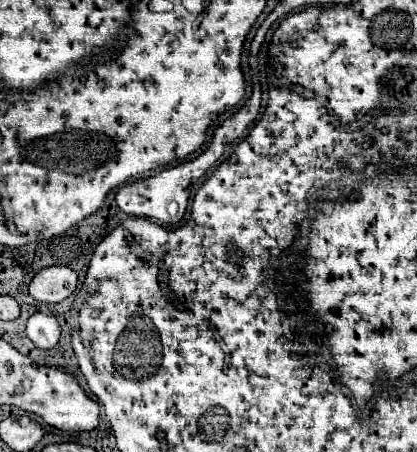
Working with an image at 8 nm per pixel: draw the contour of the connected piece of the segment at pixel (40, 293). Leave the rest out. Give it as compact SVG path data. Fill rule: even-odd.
M46 267L28 285L30 295L40 303L60 303L76 289L76 273L70 267Z

